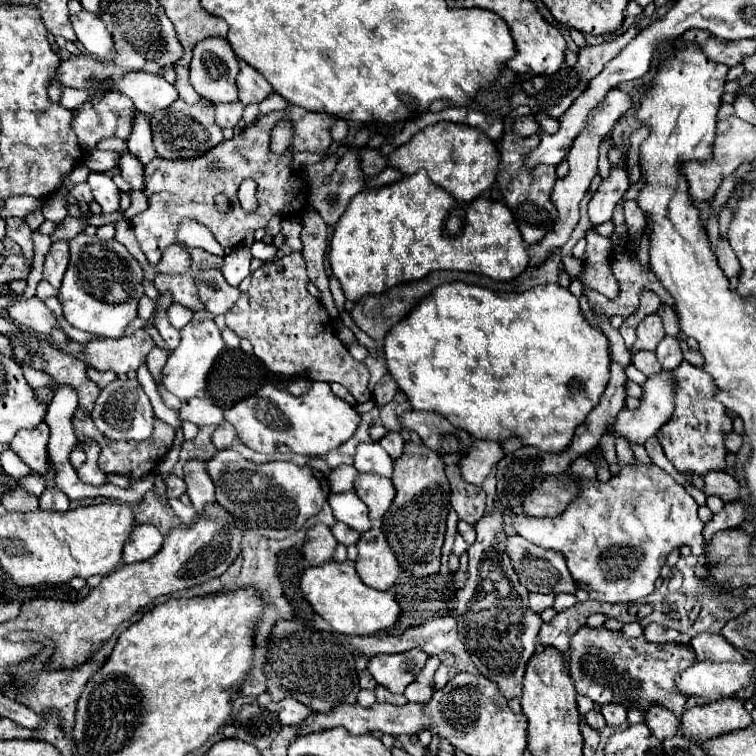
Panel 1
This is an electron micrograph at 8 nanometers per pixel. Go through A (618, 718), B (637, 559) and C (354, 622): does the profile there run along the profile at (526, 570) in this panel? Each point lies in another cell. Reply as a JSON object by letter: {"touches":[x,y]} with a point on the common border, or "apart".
{"A":"apart","B":{"touches":[554,551]},"C":"apart"}

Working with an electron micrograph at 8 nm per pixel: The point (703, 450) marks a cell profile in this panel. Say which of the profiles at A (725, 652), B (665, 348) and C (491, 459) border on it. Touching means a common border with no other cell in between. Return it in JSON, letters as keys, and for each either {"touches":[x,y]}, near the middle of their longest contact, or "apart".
{"A":"apart","B":{"touches":[678,365]},"C":"apart"}

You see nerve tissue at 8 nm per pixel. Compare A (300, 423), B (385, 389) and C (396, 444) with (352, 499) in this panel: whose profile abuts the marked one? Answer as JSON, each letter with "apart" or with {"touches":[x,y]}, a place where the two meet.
{"A":"apart","B":"apart","C":"apart"}

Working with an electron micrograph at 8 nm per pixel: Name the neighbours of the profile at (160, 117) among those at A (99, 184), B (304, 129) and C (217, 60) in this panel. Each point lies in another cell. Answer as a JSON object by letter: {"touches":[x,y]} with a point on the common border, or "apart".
{"A":"apart","B":{"touches":[190,158]},"C":{"touches":[208,99]}}

